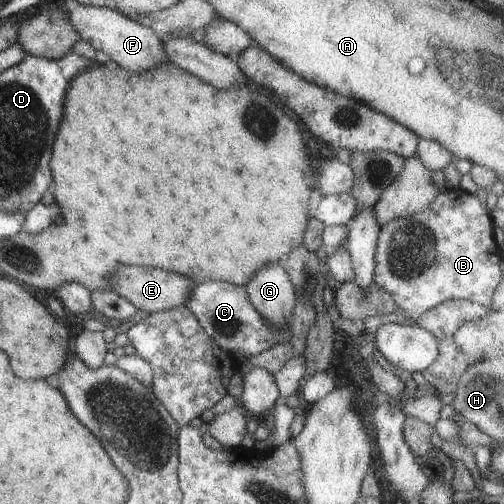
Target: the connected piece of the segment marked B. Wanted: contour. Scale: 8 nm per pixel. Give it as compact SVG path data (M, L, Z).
M444 188L438 192L438 195L423 210L404 217L388 220L385 224L380 226L374 248L372 284L382 288L385 292L388 292L391 295L396 308L401 308L401 310L404 310L413 319L416 319L419 315L422 315L423 312L434 307L436 304L443 303L449 299L465 299L489 308L495 287L502 280L501 268L499 268L499 262L502 261L501 251L493 240L493 228L489 212L483 209L475 192L468 193L459 188Z

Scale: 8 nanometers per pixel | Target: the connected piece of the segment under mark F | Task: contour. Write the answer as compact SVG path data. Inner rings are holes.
M73 3L70 8L65 8L64 13L71 26L78 32L79 38L88 42L94 50L105 52L113 65L131 72L141 72L157 66L159 62L168 62L162 40L153 29L121 15L115 9Z

